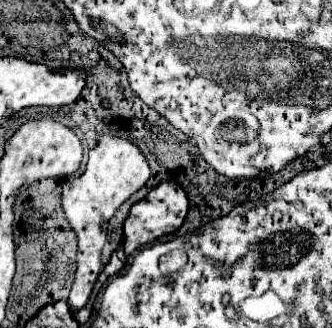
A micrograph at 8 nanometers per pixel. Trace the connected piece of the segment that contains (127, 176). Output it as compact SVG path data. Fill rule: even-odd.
M103 135L99 137L99 143L93 151L89 151L87 167L83 175L75 177L73 181L67 181L63 185L63 213L73 231L79 239L79 251L77 251L77 273L71 287L71 295L67 299L69 307L73 311L85 307L91 289L103 271L101 263L101 249L107 239L107 223L115 215L115 211L135 193L139 191L151 177L151 169L139 151L137 145L133 145L127 139Z

